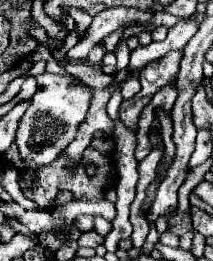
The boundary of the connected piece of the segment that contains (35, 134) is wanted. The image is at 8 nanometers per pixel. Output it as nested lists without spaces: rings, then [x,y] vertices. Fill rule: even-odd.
[[[44,72],[36,78],[38,78],[38,92],[34,94],[30,108],[20,120],[16,142],[22,158],[26,158],[30,166],[44,166],[48,162],[54,162],[64,152],[64,148],[74,140],[78,126],[84,122],[88,114],[92,92],[88,90],[88,86],[82,86],[80,80],[76,80],[70,74]]]

